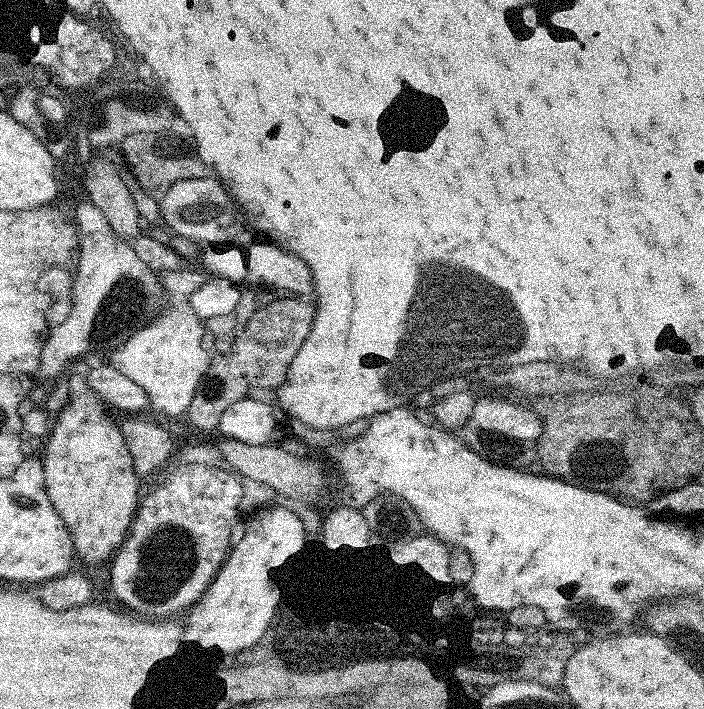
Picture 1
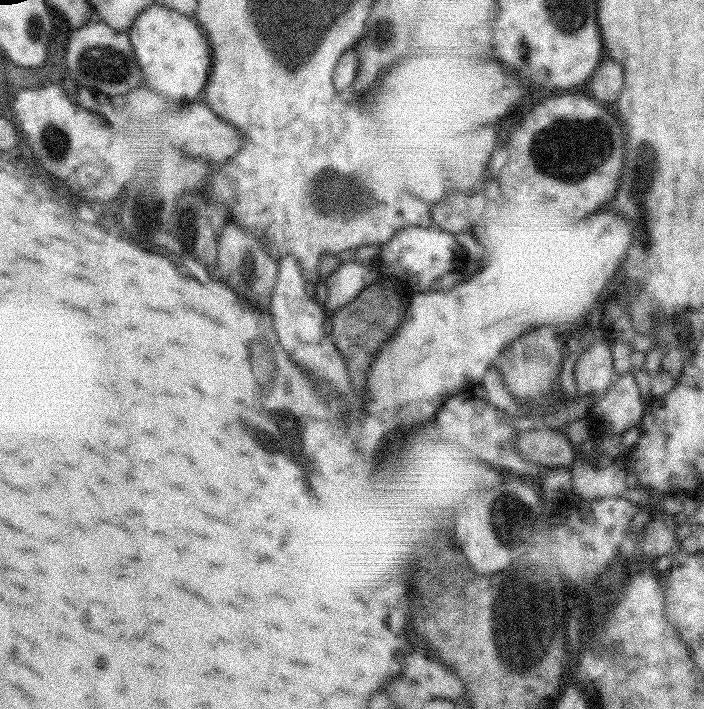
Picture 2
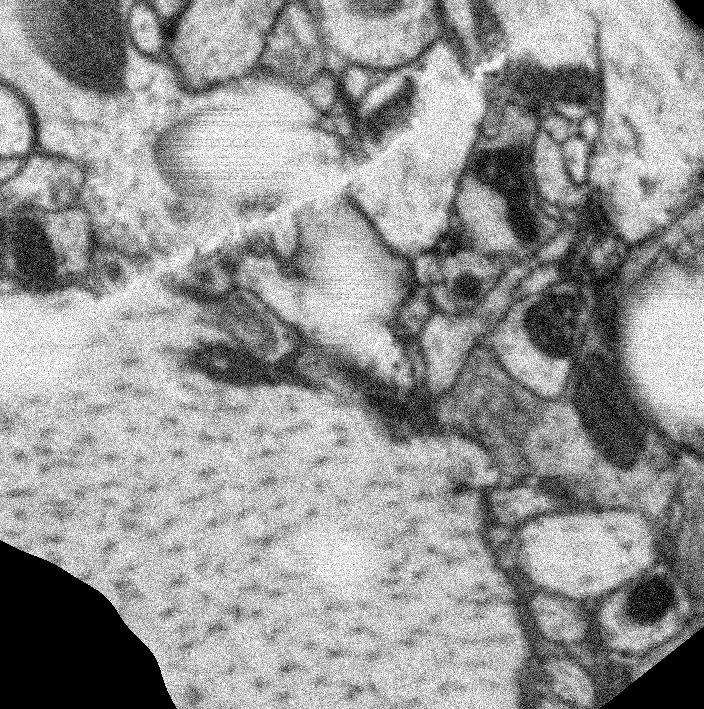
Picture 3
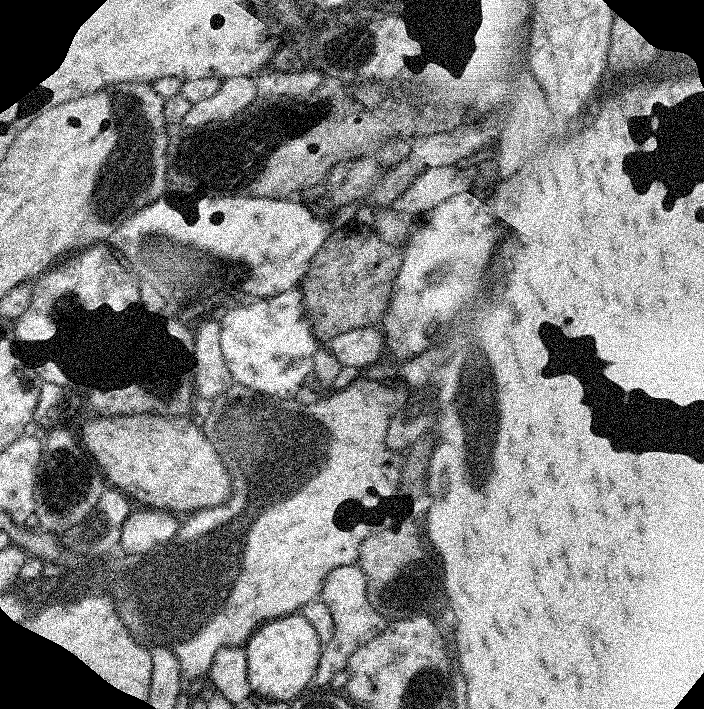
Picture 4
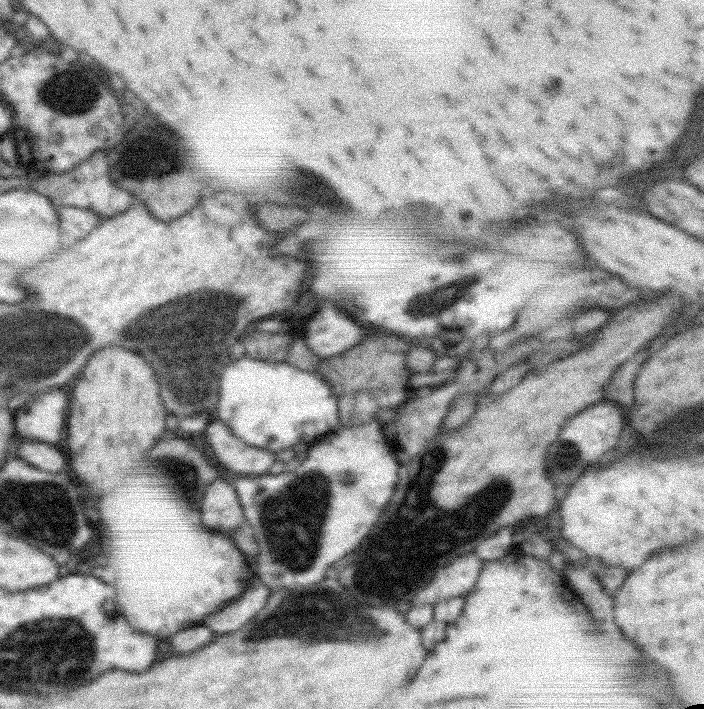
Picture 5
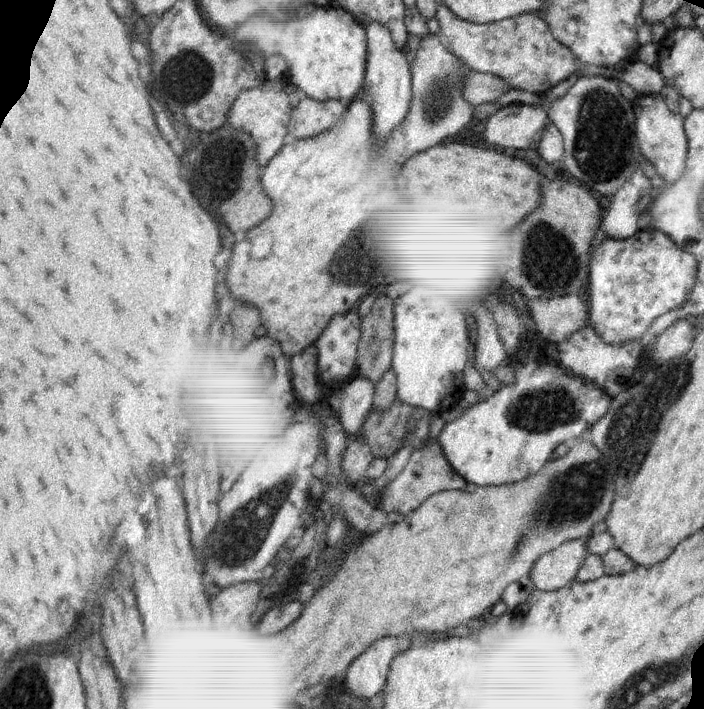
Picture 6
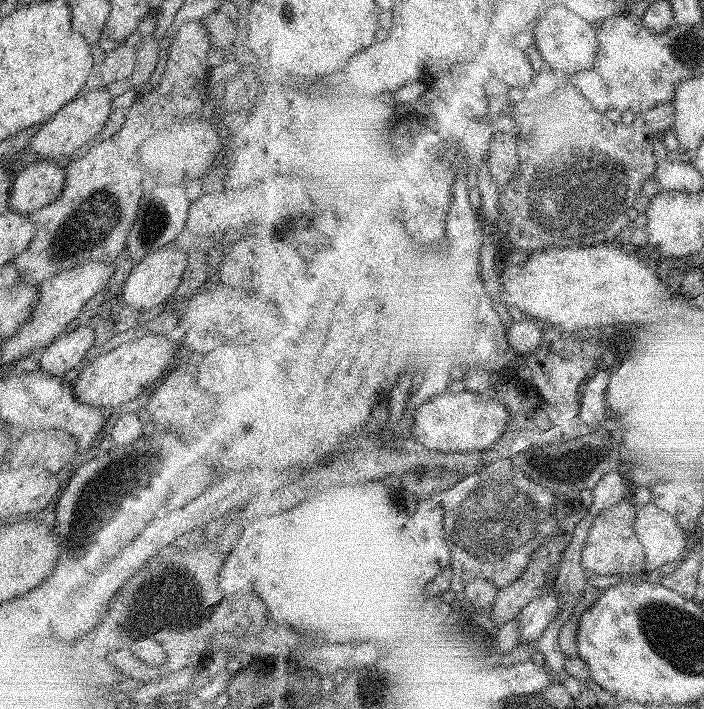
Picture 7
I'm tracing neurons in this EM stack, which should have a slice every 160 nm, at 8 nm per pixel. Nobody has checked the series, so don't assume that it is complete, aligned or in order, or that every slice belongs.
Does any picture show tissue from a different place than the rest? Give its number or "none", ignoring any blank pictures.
7

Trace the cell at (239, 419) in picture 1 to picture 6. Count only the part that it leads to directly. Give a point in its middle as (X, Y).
(434, 339)

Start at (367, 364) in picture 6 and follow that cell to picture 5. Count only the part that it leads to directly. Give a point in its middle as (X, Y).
(257, 345)

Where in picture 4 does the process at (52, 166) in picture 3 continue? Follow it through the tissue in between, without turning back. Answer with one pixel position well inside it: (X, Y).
(355, 623)

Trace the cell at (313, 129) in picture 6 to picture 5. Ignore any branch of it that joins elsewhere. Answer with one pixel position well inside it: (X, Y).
(75, 225)

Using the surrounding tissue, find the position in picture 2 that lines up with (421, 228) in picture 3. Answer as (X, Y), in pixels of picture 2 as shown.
(456, 378)

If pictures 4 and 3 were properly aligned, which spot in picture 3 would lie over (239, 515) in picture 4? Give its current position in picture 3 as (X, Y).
(138, 115)

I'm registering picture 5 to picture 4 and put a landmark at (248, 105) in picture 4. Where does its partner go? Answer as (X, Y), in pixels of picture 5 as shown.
(457, 559)

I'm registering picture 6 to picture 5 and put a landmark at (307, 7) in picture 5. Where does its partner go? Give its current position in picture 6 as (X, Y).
(47, 272)

